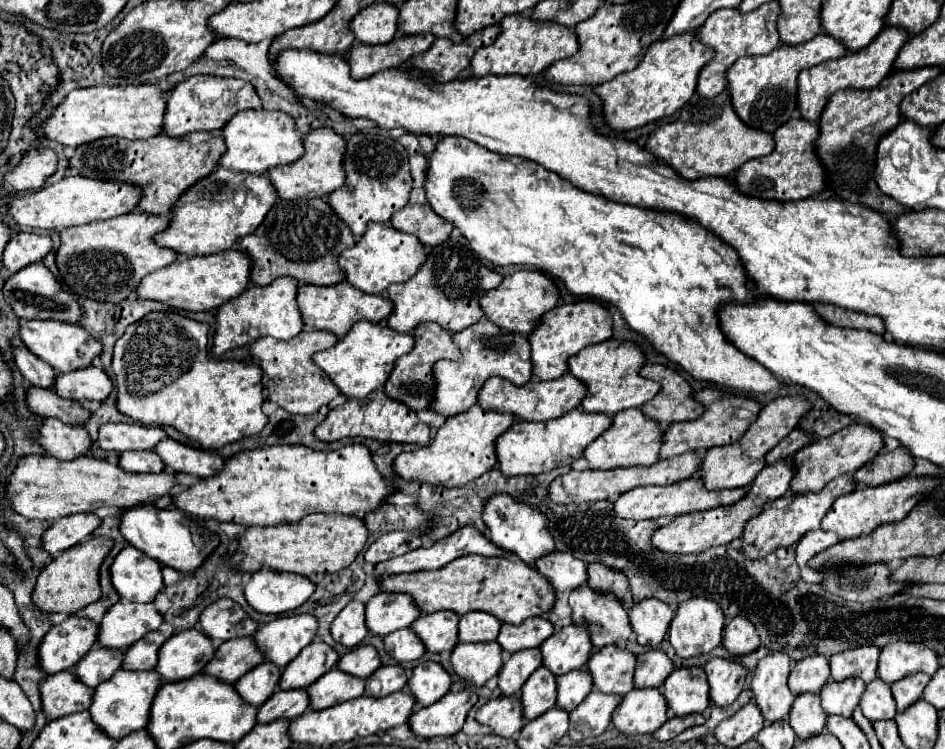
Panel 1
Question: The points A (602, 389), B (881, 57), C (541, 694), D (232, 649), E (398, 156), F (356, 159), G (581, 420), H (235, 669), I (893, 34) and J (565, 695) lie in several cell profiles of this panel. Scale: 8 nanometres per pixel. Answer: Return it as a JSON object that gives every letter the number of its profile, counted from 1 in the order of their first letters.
{"A":1,"B":2,"C":3,"D":4,"E":5,"F":5,"G":6,"H":4,"I":2,"J":7}

